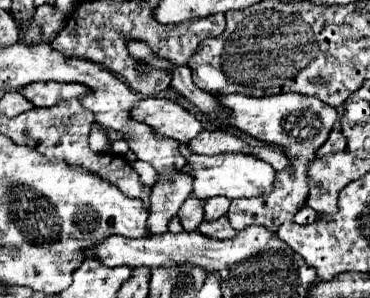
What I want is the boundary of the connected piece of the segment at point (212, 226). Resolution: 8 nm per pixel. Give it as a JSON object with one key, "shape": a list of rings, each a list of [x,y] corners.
{"shape":[[[226,215],[220,219],[214,219],[214,221],[202,221],[198,231],[204,235],[210,235],[210,237],[216,237],[216,239],[228,239],[228,237],[236,235],[236,229],[230,225]]]}

